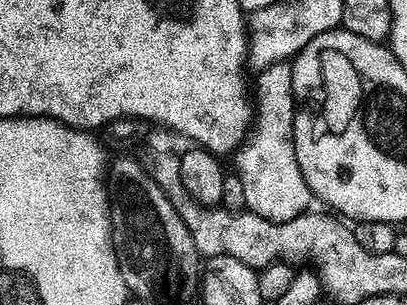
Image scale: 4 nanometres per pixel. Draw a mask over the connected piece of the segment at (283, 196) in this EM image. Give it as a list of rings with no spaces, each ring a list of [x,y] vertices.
[[[292,65],[289,66],[287,70],[273,70],[271,66],[267,66],[265,70],[257,75],[257,77],[258,90],[256,86],[256,121],[253,123],[252,131],[246,141],[237,151],[236,159],[238,158],[238,167],[236,167],[236,173],[238,174],[241,183],[244,184],[245,209],[251,210],[256,216],[267,218],[269,222],[287,222],[296,216],[307,213],[307,211],[311,209],[310,202],[312,203],[312,195],[308,188],[308,184],[304,180],[304,176],[300,172],[300,164],[296,164],[296,148],[294,147],[294,93],[292,92]]]

